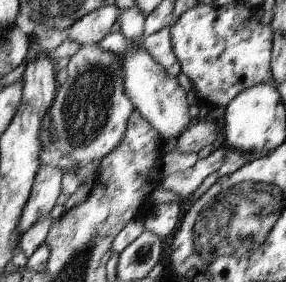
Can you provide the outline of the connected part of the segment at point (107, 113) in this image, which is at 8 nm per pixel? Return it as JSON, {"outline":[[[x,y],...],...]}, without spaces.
{"outline":[[[98,44],[81,46],[81,49],[71,56],[68,63],[67,80],[59,85],[56,91],[56,98],[48,109],[51,131],[55,140],[54,148],[62,155],[69,153],[78,165],[89,162],[99,162],[106,156],[117,150],[126,137],[129,119],[135,109],[132,100],[124,90],[124,71],[122,60],[116,53],[101,49]]]}

